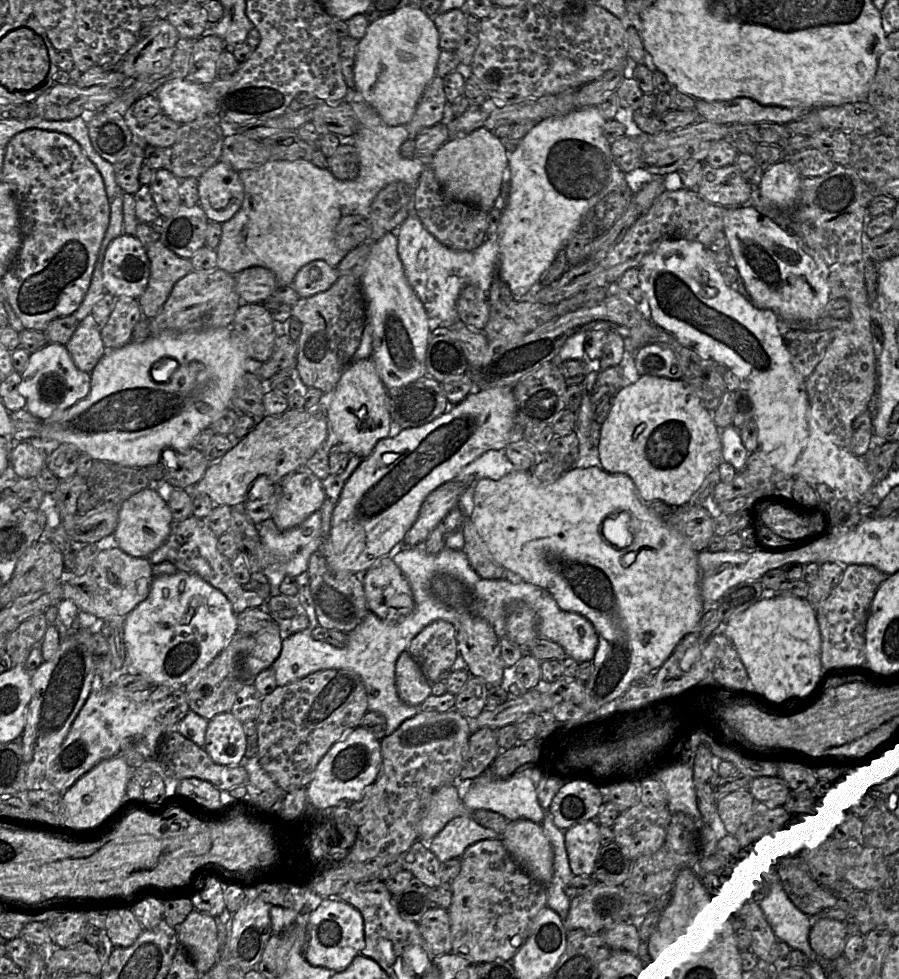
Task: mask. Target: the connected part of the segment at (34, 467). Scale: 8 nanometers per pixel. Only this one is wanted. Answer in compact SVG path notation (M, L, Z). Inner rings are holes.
M15 441L11 450L11 463L19 478L34 478L44 467L46 454L29 441Z

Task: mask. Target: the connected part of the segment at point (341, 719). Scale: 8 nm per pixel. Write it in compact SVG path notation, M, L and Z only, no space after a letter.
M325 669L319 670L308 676L285 686L277 686L270 694L262 697L261 709L256 719L258 735L258 759L261 767L271 778L285 791L290 792L298 788L306 788L313 779L313 774L321 758L330 747L342 739L349 731L360 725L364 714L368 711L367 694L364 683L360 676L352 670L347 669Z

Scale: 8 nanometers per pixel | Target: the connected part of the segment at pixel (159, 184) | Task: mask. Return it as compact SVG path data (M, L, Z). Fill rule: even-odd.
M166 168L157 169L154 172L149 187L159 215L168 218L181 204L179 183L180 179Z

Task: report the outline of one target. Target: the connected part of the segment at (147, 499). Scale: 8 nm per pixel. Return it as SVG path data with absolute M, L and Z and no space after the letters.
M146 488L120 505L118 523L113 533L114 544L133 557L148 558L168 538L173 517L164 491Z

